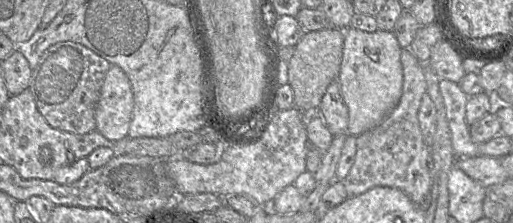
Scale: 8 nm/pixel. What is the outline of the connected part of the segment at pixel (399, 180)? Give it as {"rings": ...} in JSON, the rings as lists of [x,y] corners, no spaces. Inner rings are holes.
{"rings":[[[409,48],[401,49],[400,59],[403,69],[401,98],[380,124],[356,137],[355,160],[342,181],[348,197],[376,186],[387,186],[402,190],[415,204],[426,207],[430,201],[430,171],[427,168],[430,147],[423,140],[418,121],[421,99],[427,92],[424,65]]]}

